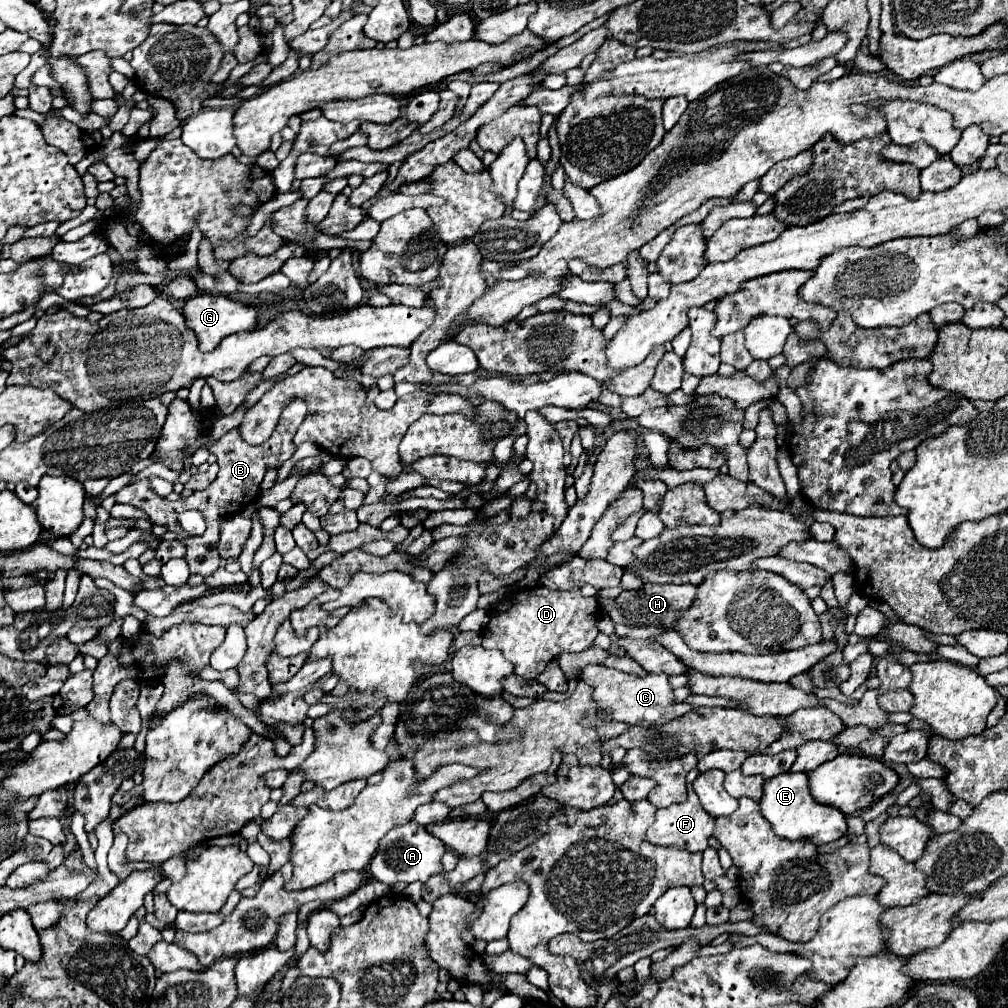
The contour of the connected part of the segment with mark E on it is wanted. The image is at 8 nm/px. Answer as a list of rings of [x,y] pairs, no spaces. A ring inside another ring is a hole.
[[[784,772],[766,780],[764,796],[760,800],[760,810],[762,810],[762,816],[772,824],[774,832],[788,840],[806,838],[806,840],[812,840],[814,844],[828,844],[848,832],[846,816],[838,808],[818,804],[812,798],[808,776],[804,772]]]

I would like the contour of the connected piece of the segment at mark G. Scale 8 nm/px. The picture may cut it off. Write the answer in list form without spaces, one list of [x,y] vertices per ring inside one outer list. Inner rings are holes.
[[[196,294],[186,302],[182,308],[182,314],[186,318],[186,326],[196,334],[200,350],[210,352],[220,344],[222,338],[236,334],[236,332],[250,332],[258,326],[256,322],[256,308],[244,306],[242,302],[230,300],[226,296],[214,296],[214,294]]]

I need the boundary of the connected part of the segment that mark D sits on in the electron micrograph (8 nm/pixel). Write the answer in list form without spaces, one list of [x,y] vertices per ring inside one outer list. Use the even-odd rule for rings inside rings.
[[[536,586],[504,598],[496,606],[488,626],[482,632],[482,646],[498,648],[504,658],[514,664],[514,674],[526,680],[536,680],[536,676],[542,674],[542,670],[554,656],[562,652],[582,652],[592,646],[598,634],[596,618],[596,598],[586,598],[578,588],[548,590],[544,586]]]

